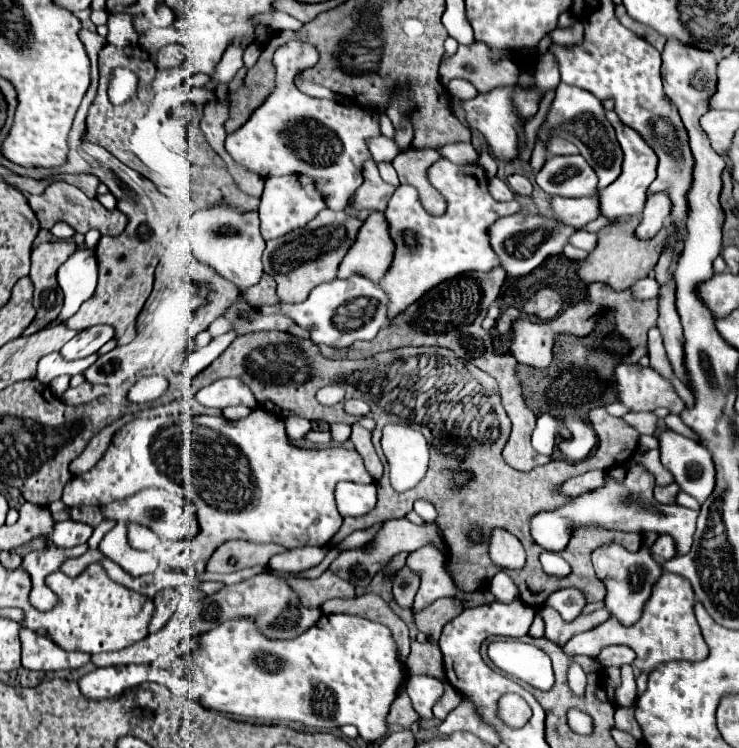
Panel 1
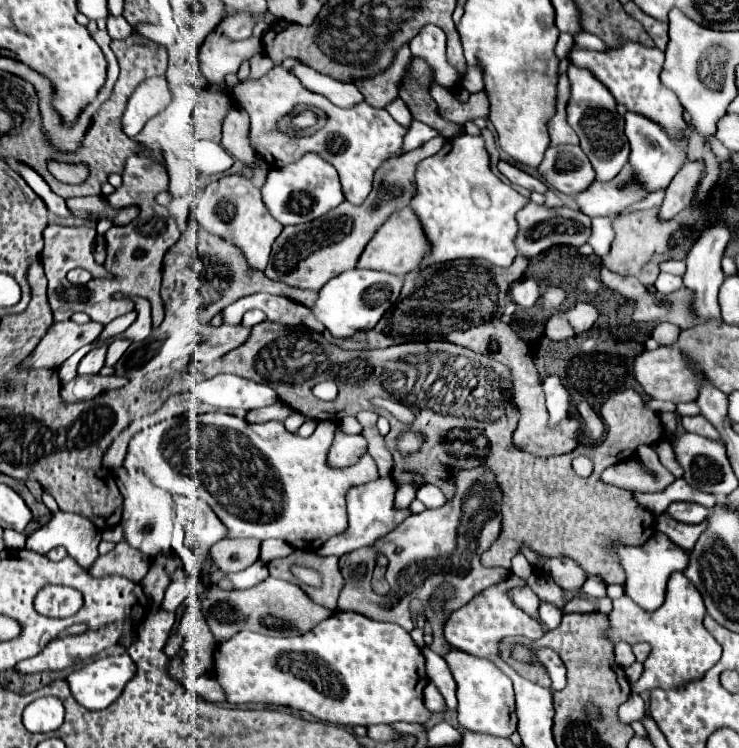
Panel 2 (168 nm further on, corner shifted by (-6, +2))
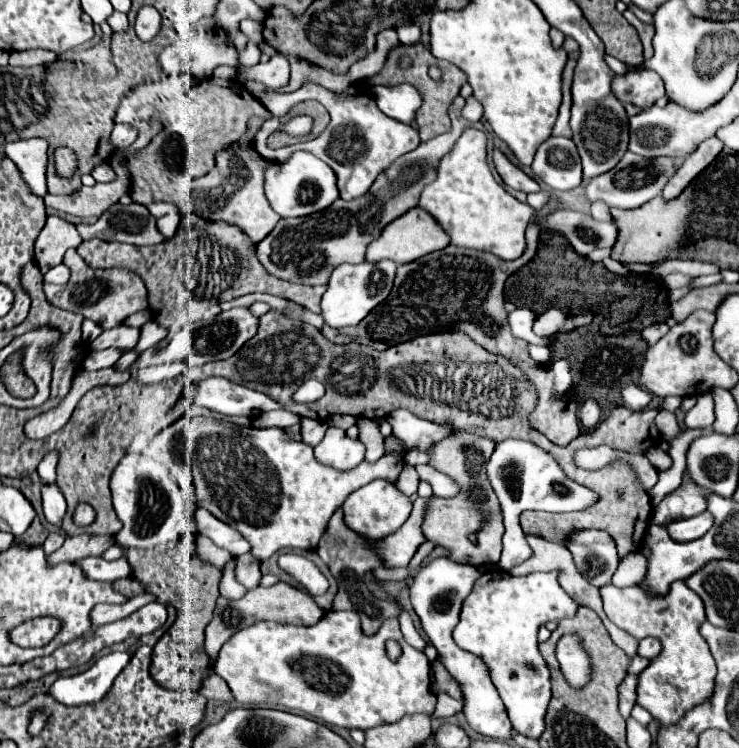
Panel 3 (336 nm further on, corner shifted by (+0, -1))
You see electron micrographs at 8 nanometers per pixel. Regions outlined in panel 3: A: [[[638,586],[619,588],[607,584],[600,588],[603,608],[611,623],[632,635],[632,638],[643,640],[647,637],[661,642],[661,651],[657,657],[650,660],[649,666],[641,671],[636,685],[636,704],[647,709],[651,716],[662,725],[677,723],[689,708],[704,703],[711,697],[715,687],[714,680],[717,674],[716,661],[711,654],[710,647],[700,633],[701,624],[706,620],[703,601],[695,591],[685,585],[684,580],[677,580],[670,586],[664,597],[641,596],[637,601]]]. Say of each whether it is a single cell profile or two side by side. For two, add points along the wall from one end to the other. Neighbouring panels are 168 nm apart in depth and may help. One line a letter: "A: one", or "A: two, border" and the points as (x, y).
A: one

